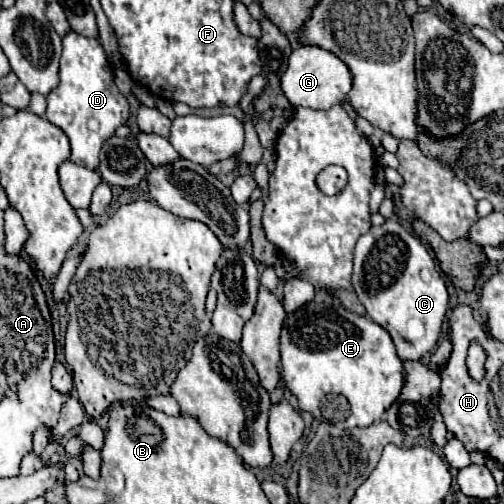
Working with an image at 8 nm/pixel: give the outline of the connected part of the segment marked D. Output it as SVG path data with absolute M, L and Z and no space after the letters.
M70 31L62 37L62 45L60 83L48 93L48 109L44 117L60 127L70 139L70 161L86 169L96 169L102 143L114 135L116 127L126 123L130 105L114 85L112 67L98 39L82 37Z

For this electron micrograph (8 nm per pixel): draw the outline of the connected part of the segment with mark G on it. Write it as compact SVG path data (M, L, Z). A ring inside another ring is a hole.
M298 47L292 51L288 69L280 77L280 87L294 107L330 109L332 105L340 105L346 99L346 93L352 87L352 75L334 53L320 47Z

